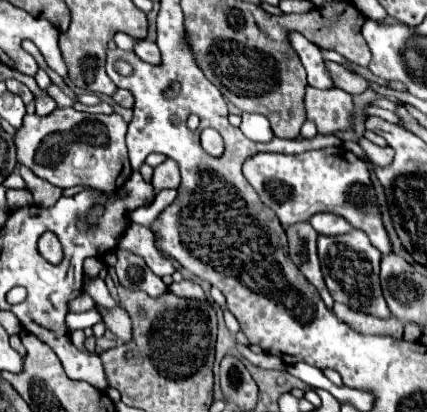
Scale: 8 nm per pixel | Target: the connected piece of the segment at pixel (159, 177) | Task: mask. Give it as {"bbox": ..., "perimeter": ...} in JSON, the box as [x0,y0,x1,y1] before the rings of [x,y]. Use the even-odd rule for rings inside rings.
{"bbox":[154,160,180,192],"perimeter":[[[174,160],[162,162],[158,168],[154,168],[154,188],[160,192],[164,188],[178,188],[180,186],[180,170]]]}

